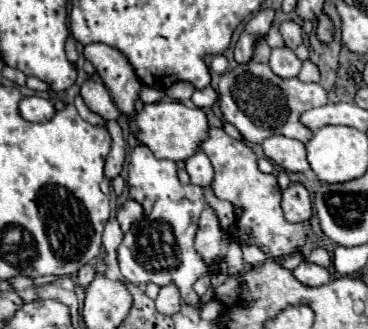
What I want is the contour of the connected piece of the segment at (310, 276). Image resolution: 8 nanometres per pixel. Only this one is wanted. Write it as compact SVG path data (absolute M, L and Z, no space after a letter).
M302 261L292 273L296 275L296 279L300 279L300 283L304 283L308 287L318 287L318 285L324 285L330 281L328 269L314 265L314 263L308 263L308 261Z

